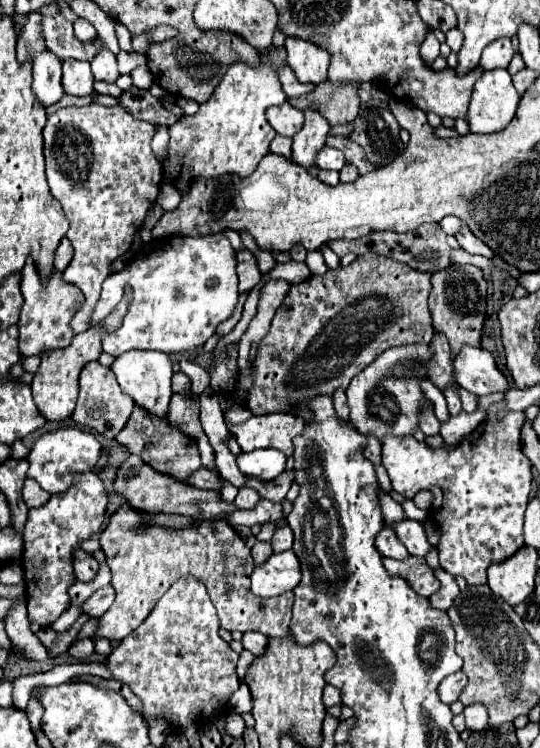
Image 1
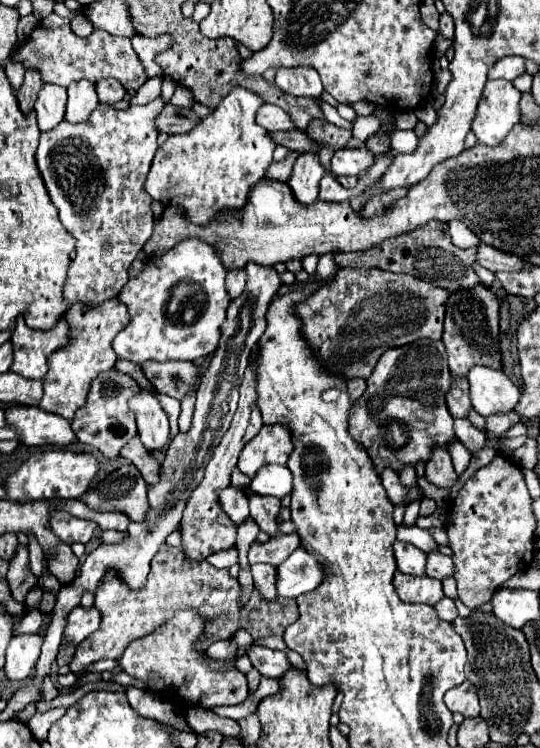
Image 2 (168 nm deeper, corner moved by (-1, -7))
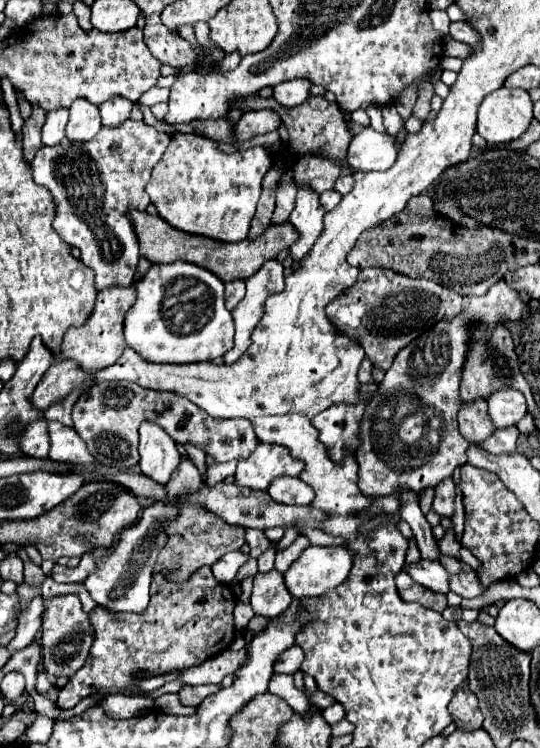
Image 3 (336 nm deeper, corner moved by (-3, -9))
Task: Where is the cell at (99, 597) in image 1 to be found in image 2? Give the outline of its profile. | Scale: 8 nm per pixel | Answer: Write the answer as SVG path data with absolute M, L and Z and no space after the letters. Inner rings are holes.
M75 607L71 611L71 615L67 617L67 627L65 627L65 633L63 633L63 643L61 643L61 649L59 649L59 655L57 655L57 663L59 665L67 665L71 663L73 659L73 653L75 653L75 647L87 639L93 631L97 631L101 623L101 613L97 607Z

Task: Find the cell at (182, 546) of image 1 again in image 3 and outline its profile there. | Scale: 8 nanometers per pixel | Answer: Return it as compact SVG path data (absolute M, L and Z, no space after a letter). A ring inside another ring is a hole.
M201 567L189 579L189 583L179 587L171 581L165 581L163 577L155 577L151 585L151 603L145 609L145 613L112 612L101 607L93 609L89 613L89 619L95 629L95 641L89 653L89 661L85 661L85 665L59 691L57 705L61 705L63 709L73 709L83 697L97 693L97 689L105 689L107 693L125 691L129 687L135 687L139 679L163 675L173 669L201 665L205 659L215 657L217 653L223 653L233 643L233 637L235 637L233 609L235 609L233 589L225 583L215 581L211 567Z

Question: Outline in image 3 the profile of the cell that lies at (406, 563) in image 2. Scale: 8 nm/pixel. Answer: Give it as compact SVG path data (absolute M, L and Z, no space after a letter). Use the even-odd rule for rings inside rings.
M419 561L407 567L407 573L421 583L423 587L435 593L449 593L449 573L443 569L441 563L435 561Z

